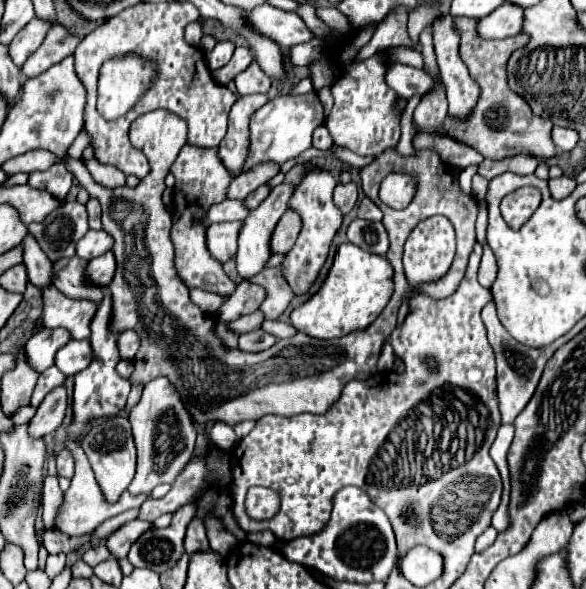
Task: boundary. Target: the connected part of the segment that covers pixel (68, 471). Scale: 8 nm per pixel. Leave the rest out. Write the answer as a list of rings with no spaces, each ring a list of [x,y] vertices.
[[[61,450],[57,454],[57,474],[63,478],[73,478],[73,470],[75,470],[75,460],[67,450]]]

